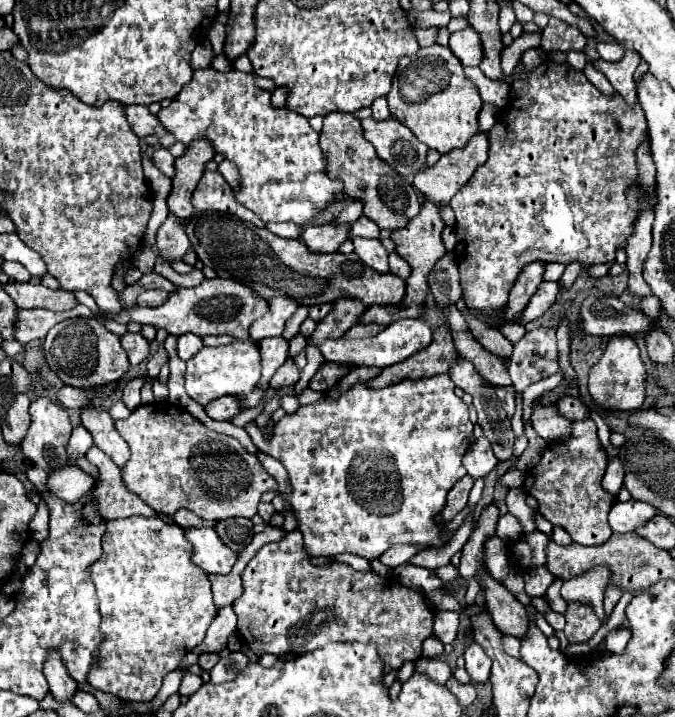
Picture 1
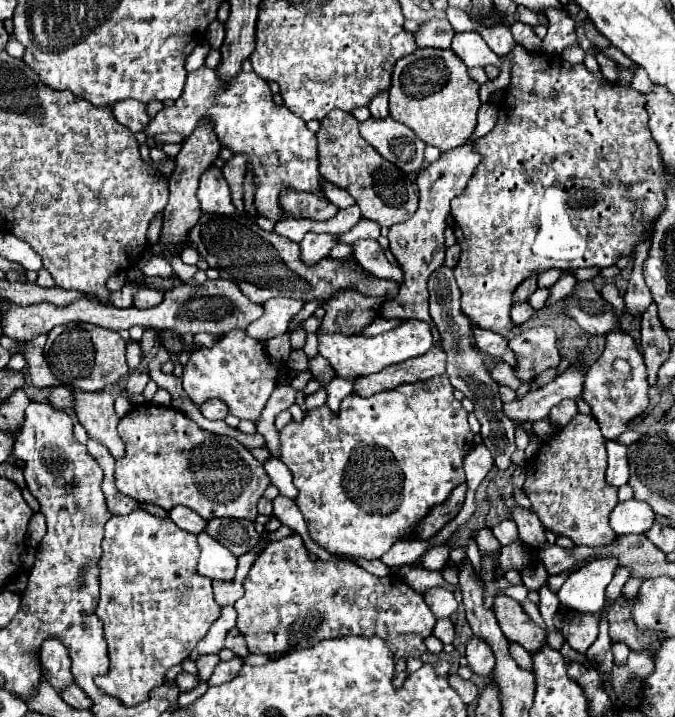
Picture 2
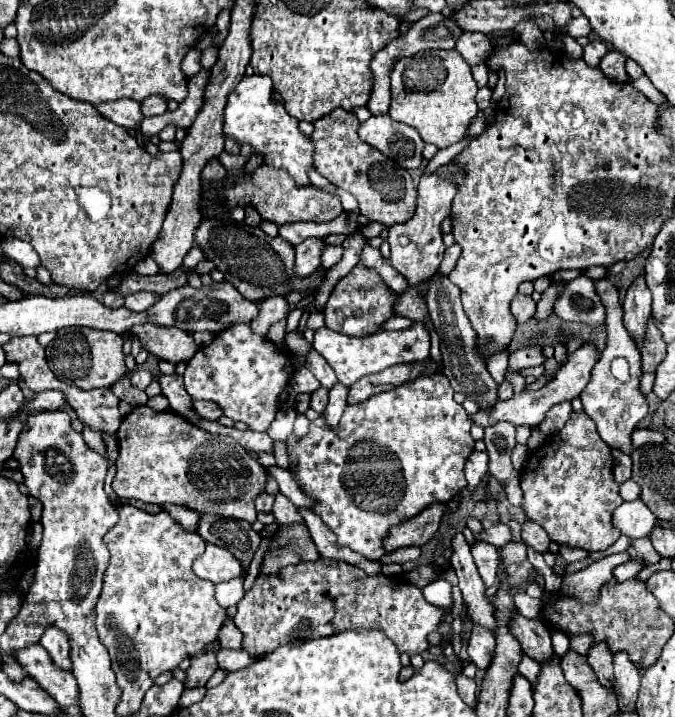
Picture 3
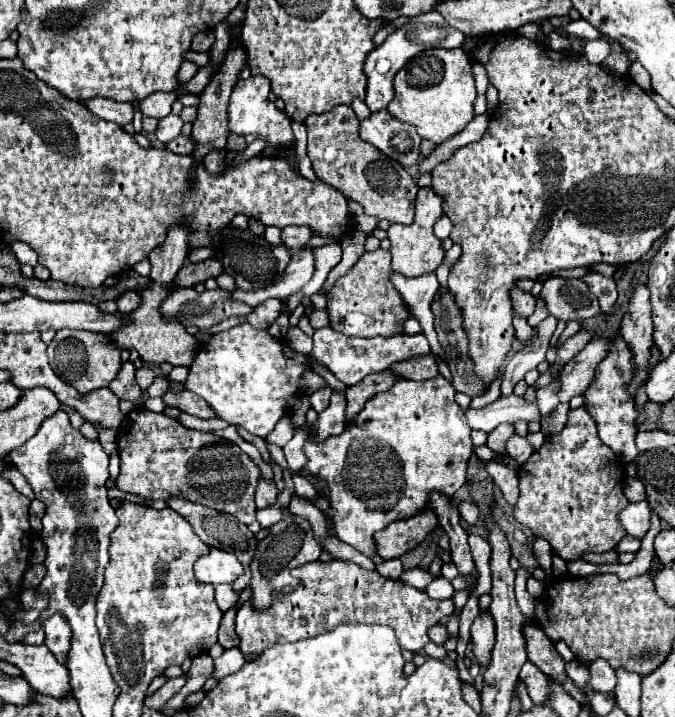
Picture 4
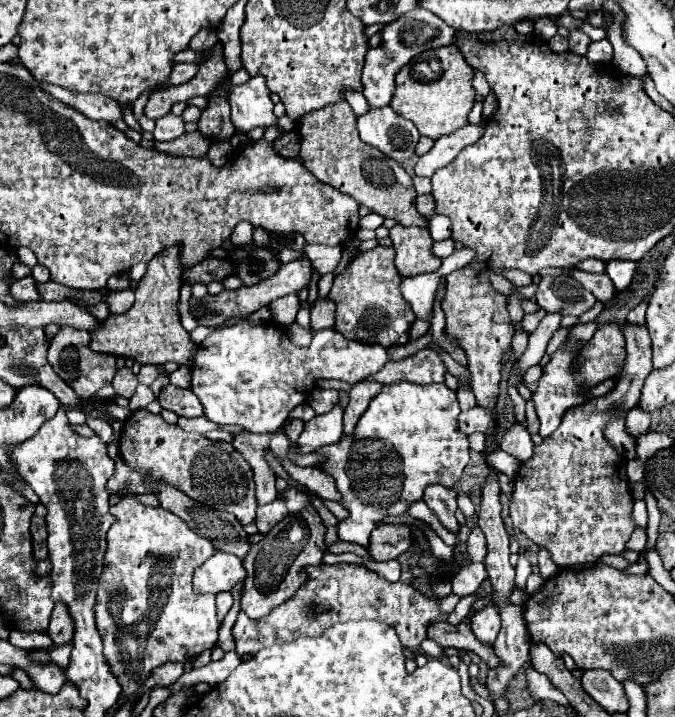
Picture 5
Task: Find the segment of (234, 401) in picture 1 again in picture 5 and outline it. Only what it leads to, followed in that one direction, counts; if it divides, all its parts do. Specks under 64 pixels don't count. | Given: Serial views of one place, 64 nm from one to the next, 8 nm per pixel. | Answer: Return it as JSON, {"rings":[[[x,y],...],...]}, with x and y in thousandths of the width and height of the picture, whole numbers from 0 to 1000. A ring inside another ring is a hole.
{"rings":[[[249,536],[237,544],[234,561],[237,561],[240,569],[255,572],[264,580],[273,580],[273,583],[290,583],[290,580],[302,577],[302,569],[299,569],[296,558],[290,555],[290,550],[284,550],[281,544],[264,541],[258,536]]]}

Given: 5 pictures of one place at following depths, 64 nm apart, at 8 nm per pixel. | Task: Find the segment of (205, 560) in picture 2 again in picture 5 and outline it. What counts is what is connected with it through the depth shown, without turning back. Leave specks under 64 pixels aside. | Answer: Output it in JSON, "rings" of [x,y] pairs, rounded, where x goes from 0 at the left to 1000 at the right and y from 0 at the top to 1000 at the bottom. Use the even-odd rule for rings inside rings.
{"rings":[[[320,770],[287,798],[287,820],[296,828],[326,828],[341,826],[347,815],[361,809],[364,798],[359,792],[359,781],[353,775]]]}

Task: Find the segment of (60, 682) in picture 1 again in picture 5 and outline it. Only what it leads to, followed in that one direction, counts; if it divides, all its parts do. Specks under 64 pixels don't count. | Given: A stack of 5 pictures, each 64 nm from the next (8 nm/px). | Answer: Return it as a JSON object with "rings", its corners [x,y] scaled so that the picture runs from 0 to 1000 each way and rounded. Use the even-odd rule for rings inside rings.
{"rings":[[[95,840],[80,845],[80,854],[74,859],[74,873],[71,873],[71,887],[80,893],[80,901],[104,895],[110,884],[110,870],[107,862],[101,859],[101,845]]]}

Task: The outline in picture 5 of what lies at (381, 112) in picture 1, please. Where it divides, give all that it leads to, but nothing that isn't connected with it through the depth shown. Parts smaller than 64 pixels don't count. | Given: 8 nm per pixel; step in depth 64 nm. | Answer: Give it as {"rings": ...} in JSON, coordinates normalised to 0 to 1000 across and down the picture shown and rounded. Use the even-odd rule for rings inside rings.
{"rings":[[[616,11],[610,17],[601,17],[599,22],[581,28],[575,36],[566,39],[563,45],[563,64],[545,67],[542,73],[542,89],[536,98],[536,117],[539,117],[539,134],[551,151],[566,151],[575,148],[581,139],[581,131],[587,126],[584,120],[584,106],[596,92],[601,92],[616,75],[634,70],[634,67],[649,67],[649,64],[664,64],[673,61],[673,39],[658,33],[646,20]]]}

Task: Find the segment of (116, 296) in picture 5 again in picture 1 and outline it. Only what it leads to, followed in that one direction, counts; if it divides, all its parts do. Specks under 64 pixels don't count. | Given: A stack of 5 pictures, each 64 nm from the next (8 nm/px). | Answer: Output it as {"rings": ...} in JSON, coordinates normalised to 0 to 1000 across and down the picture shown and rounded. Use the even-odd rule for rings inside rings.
{"rings":[[[216,404],[204,413],[201,424],[207,424],[207,427],[237,427],[237,424],[246,421],[246,416],[249,416],[249,407],[243,407],[243,404]]]}

